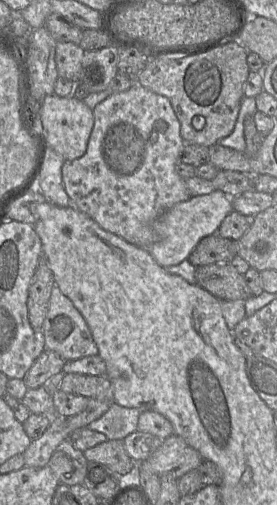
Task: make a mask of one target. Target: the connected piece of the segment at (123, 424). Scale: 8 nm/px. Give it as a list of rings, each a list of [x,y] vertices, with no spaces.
[[[112,403],[108,411],[86,428],[103,433],[108,440],[124,440],[138,430],[141,410]]]

